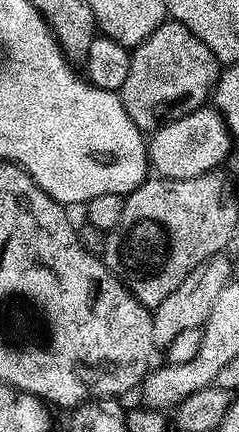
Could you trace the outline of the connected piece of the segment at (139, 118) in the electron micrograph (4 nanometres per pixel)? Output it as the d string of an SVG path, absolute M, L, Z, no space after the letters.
M167 19L131 51L128 76L120 91L122 105L138 128L153 130L203 107L211 99L219 71L218 59L196 34L177 20Z

